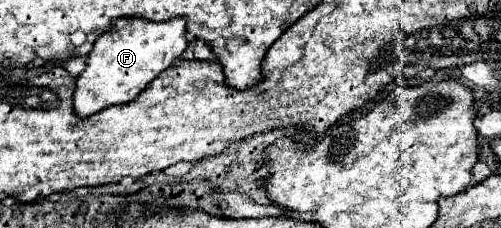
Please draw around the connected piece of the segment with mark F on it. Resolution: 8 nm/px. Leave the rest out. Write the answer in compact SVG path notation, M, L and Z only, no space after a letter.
M134 17L118 19L114 27L106 31L88 53L86 69L76 79L74 113L86 119L110 105L134 101L150 81L174 65L174 61L184 53L186 45L188 41L184 19L172 19L164 23Z

